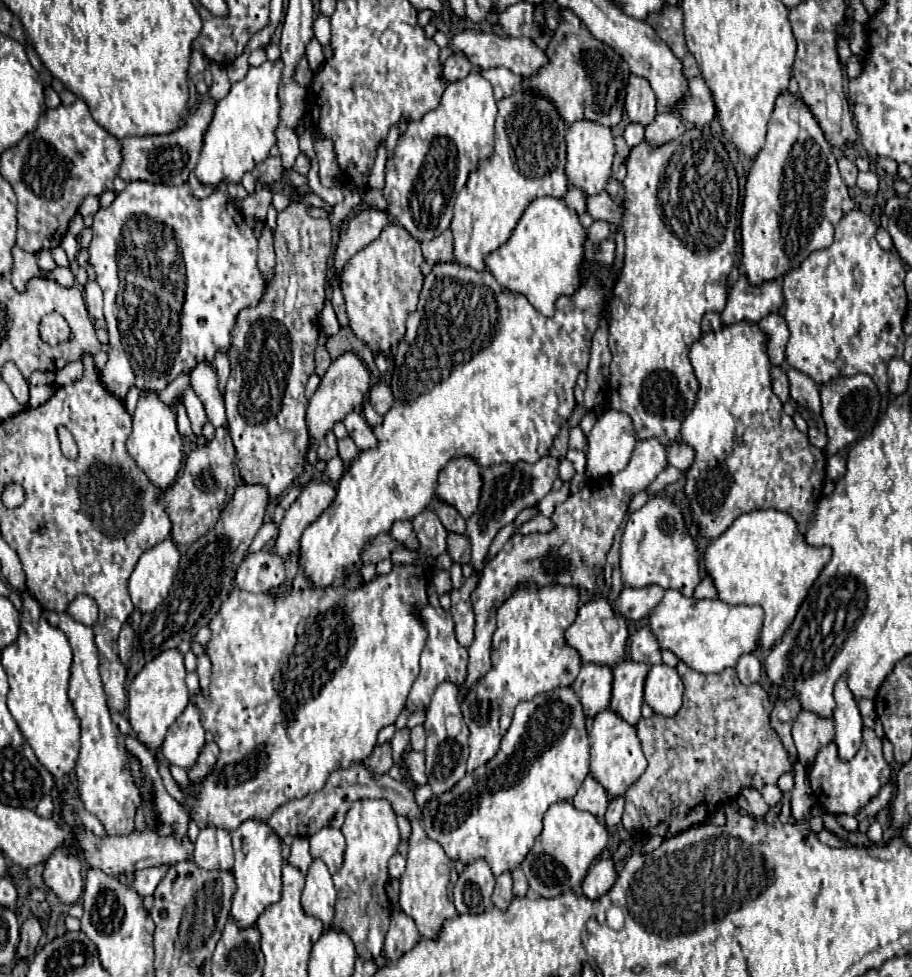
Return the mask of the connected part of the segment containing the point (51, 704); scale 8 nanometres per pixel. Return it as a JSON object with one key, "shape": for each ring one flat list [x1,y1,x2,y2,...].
{"shape":[[22,592,24,600,24,612,20,620,20,636,14,644,6,646,2,650,2,666,6,670,8,682,10,682,10,694,8,694,8,708,16,724,20,726,20,732,24,734,26,742,32,746,36,758,40,764,54,776,62,778,70,774,76,766,76,754,80,750,80,722,72,710,72,704,68,700,68,682,70,682,70,668,72,668,72,650,66,640,66,636,50,626,42,618,40,604,30,596,30,592]]}

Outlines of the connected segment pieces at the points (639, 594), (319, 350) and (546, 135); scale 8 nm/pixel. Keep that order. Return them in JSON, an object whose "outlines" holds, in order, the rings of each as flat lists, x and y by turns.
{"outlines":[[[648,586,648,588,624,588,620,596,614,600,616,614,628,618,628,620,640,620,646,618,648,612,662,600,664,590,660,586]],[[321,332,319,334,317,347,315,349,315,373,318,374,320,378,324,376,332,363,332,359,325,345,326,336]],[[516,92,498,102,498,116,496,116,496,146,494,156,484,160,476,172,470,174,464,190,458,194,454,204,454,218,450,230,454,234,454,262,460,266,468,266,476,272,486,270,486,254,498,250,504,242,508,242,520,214,528,208,528,204,538,196,554,196,562,198,568,190,568,182,564,176,566,164,566,144,564,144,566,126,562,118,556,114,554,106,532,94,532,92]]]}

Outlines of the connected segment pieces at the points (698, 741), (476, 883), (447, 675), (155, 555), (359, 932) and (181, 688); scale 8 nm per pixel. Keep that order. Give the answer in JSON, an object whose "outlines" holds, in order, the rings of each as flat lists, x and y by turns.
{"outlines":[[[684,662,676,666,680,680,684,682,684,704,676,712,676,716,652,716,642,718,636,732,642,742,644,756,648,760,646,772,640,780,628,788,622,826,632,836,654,838,662,836,664,840,682,834,694,826,704,824,714,812,718,812,724,804,738,798,742,788,762,790,766,784,776,784,784,772,790,772,790,762,786,750,770,726,772,706,768,694,760,684,744,686,734,668,722,670,718,674,698,674,690,670]],[[484,860,464,868,454,886,454,906,458,914,480,914,488,908,494,890,494,876]],[[426,604,426,606,418,608,416,614,420,616,420,620,424,622,424,626,428,630,428,640,426,640,422,660,420,660,420,676,412,684,412,690,410,690,408,700,406,700,406,710,410,714,414,714,418,710,422,710,422,712,428,710,428,702,430,702,430,698,440,682,452,682,456,686,462,686,466,680,466,668,468,668,468,652,466,652,466,648,462,648,456,642,454,622,452,622,450,612,444,610,442,606,434,608,434,606]],[[170,538,140,556,128,584,128,592,136,610,150,614,156,610,156,606,160,606,174,582,178,562,180,554]],[[356,800,346,814,346,822,342,824,342,834,346,838,346,852,344,852,342,868,332,876,336,892,338,892,336,906,334,906,332,928,340,930,340,932,344,932,352,938,358,958,378,960,382,956,384,938,386,938,386,932,388,932,388,926,390,926,390,918,394,914,394,906,386,896,386,884,390,880,388,860,396,854,396,848,398,848,398,842,400,842,396,814,390,806,390,802,388,800]],[[166,650,164,654,148,662,140,670,140,674,132,678,128,686,130,726,136,734,136,740,152,752,156,752,162,746,168,726,172,726,172,722,176,722,176,718,184,712,184,706,188,706,188,688,184,676,186,676,186,668,182,662,182,654,178,650]]]}

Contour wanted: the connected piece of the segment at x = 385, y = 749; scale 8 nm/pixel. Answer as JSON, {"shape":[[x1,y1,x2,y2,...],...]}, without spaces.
{"shape":[[390,744,384,746,376,746,372,756,368,758,366,766,368,770,372,770,372,774,386,774,392,768,392,754,390,754]]}

